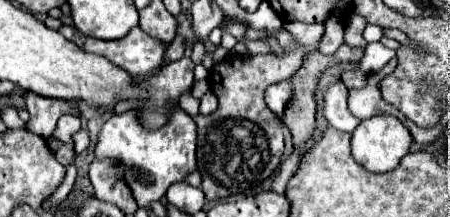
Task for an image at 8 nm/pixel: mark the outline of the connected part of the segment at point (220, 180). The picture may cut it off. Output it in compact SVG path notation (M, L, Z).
M283 23L283 28L296 38L299 47L294 53L282 55L230 55L216 63L210 71L210 89L218 97L218 109L204 117L196 117L198 125L198 171L202 173L202 191L208 201L226 199L248 193L266 181L282 163L284 153L284 123L272 113L264 101L270 85L290 79L302 65L302 55L316 51L316 43L324 33L322 23Z

